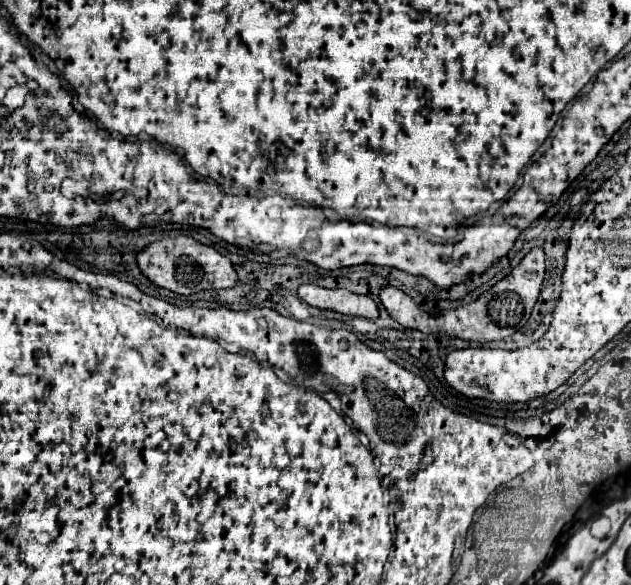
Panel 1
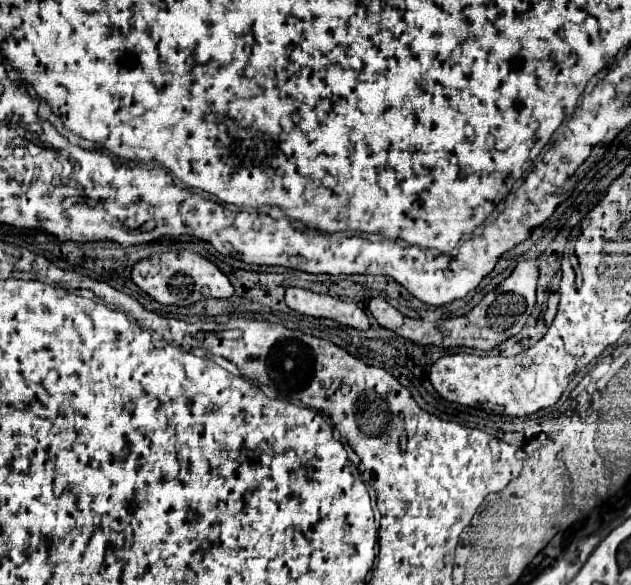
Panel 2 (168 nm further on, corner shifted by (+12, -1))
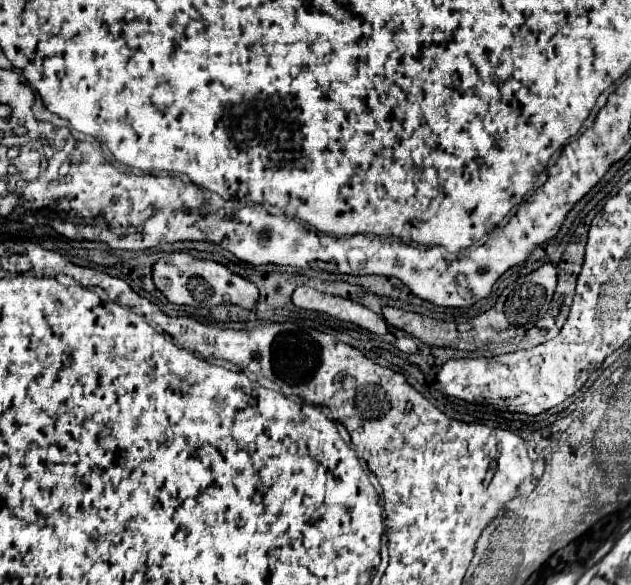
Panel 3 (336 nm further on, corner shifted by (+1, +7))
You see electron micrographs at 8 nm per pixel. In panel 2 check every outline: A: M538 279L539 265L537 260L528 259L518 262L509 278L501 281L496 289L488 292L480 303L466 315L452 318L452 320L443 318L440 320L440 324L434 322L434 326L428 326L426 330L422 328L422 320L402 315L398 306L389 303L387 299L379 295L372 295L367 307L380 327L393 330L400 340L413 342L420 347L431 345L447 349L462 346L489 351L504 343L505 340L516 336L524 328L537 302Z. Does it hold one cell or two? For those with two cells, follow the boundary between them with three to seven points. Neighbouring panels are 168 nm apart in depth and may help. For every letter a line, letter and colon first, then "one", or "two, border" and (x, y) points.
A: one

